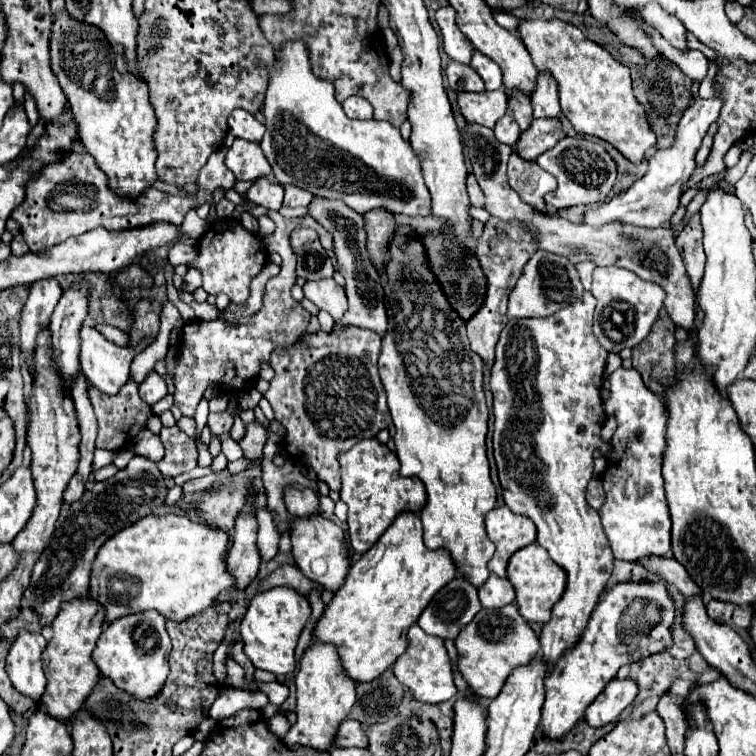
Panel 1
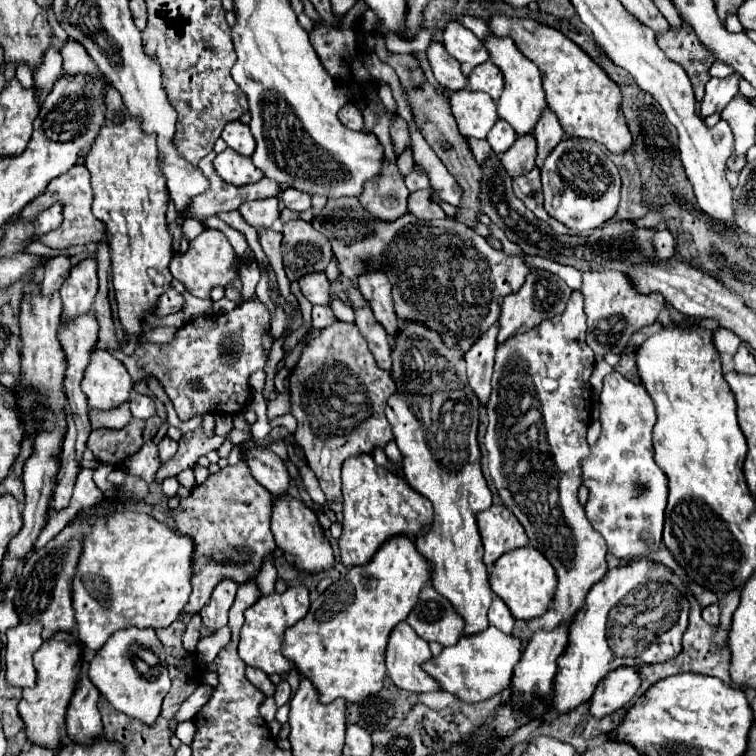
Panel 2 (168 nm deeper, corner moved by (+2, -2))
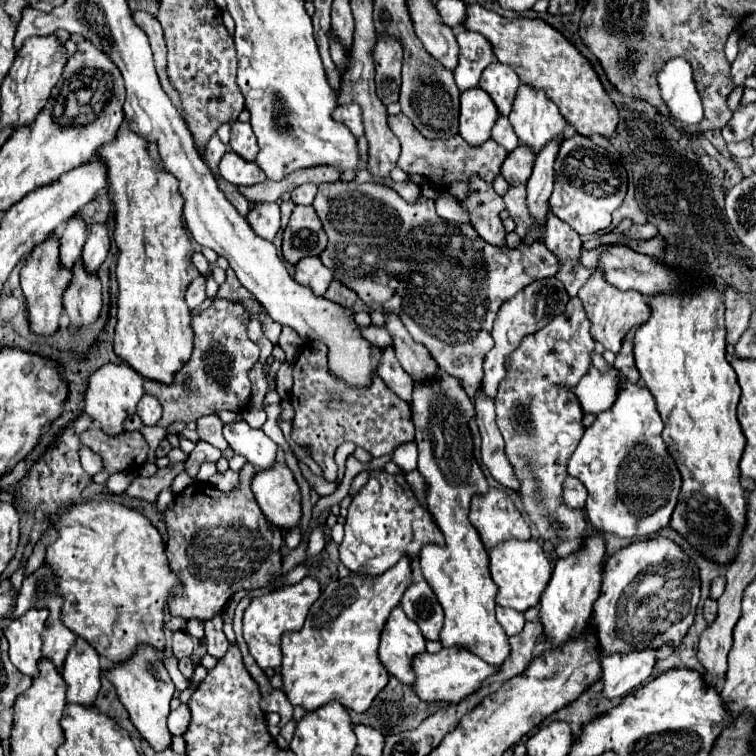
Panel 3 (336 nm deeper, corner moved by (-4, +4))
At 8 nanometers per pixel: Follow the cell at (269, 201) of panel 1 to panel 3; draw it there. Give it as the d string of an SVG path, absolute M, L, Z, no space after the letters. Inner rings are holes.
M258 202L248 214L250 228L264 240L274 240L280 228L280 204L278 202Z

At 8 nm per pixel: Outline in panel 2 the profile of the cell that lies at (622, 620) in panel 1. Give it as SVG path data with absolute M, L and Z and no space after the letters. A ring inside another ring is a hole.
M640 558L608 570L604 578L590 588L584 606L576 612L570 624L568 648L558 658L552 708L556 708L556 712L568 712L590 700L590 712L596 718L604 718L624 708L640 688L638 670L630 666L676 658L682 650L688 610L690 602L686 584L664 564ZM604 676L606 680L602 680ZM600 680L602 684L598 684Z

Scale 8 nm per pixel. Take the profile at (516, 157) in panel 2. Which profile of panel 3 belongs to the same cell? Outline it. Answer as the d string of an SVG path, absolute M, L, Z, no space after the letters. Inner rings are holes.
M518 146L516 150L512 150L504 164L502 164L502 176L506 178L508 184L526 184L526 180L530 178L532 174L532 166L534 166L534 160L536 160L536 154L530 146Z

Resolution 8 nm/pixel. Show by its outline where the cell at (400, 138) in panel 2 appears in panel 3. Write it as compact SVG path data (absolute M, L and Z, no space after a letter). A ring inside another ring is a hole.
M402 112L396 116L388 116L388 126L402 144L398 166L408 174L422 174L428 182L432 182L436 186L444 186L444 188L448 188L450 182L454 182L454 180L468 182L468 178L472 174L484 176L488 182L492 182L494 176L500 172L500 166L508 154L492 138L480 146L470 146L468 142L464 142L462 136L456 136L450 140L428 140L412 126L412 122Z

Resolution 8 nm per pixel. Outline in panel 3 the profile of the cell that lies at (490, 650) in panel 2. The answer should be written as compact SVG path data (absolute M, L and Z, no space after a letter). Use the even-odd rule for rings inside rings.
M458 646L442 648L438 654L430 654L430 652L418 654L412 666L416 672L416 684L414 684L416 694L426 702L440 700L440 702L450 702L450 704L472 696L490 676L500 672L500 666L490 666L488 662L482 662L470 650L464 650Z

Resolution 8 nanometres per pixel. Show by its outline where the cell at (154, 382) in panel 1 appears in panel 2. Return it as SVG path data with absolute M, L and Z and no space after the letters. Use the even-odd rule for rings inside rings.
M132 394L130 396L130 412L134 418L140 418L140 420L148 420L150 416L156 414L154 410L154 400L150 396L144 396L144 394Z

